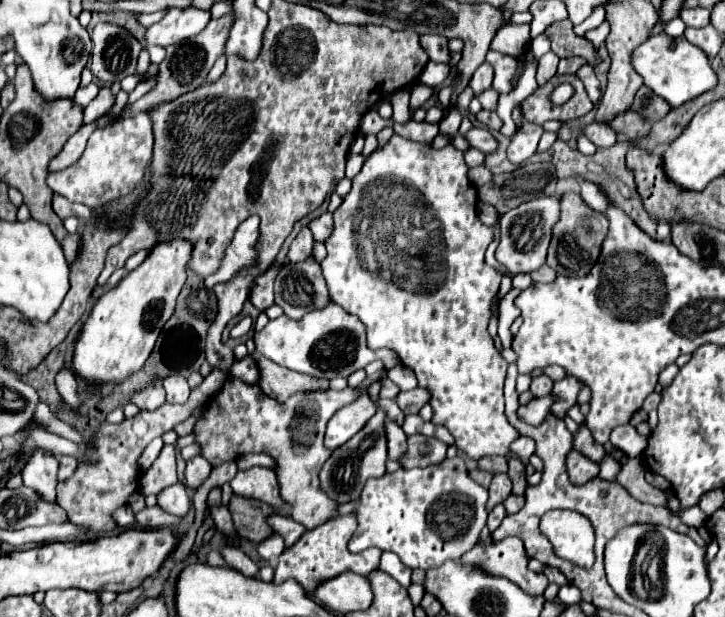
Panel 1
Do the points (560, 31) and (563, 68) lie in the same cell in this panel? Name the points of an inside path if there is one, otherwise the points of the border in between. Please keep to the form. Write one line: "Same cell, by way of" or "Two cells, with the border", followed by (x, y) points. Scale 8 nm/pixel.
Two cells, with the border (559, 59), (567, 58), (569, 56), (579, 56), (581, 58), (587, 59), (589, 63)

